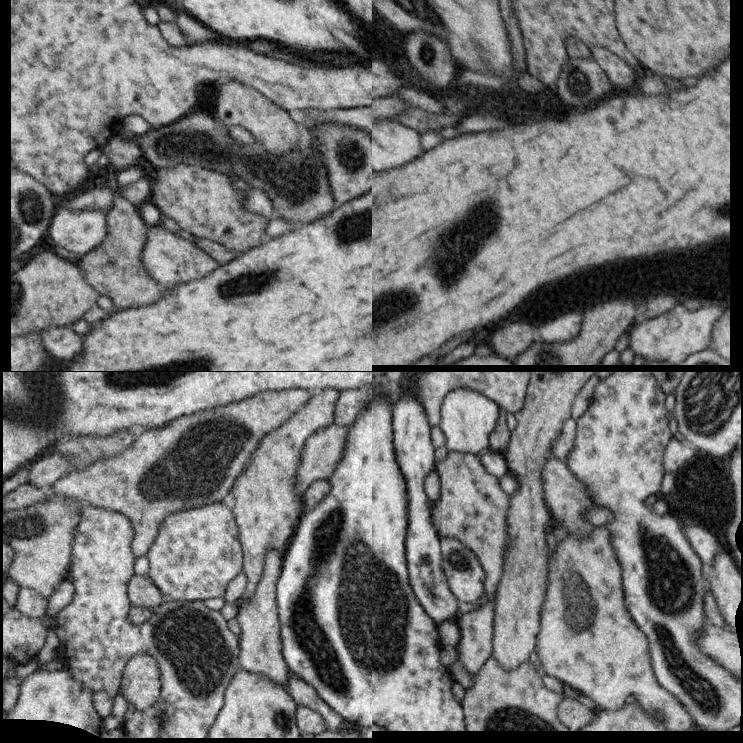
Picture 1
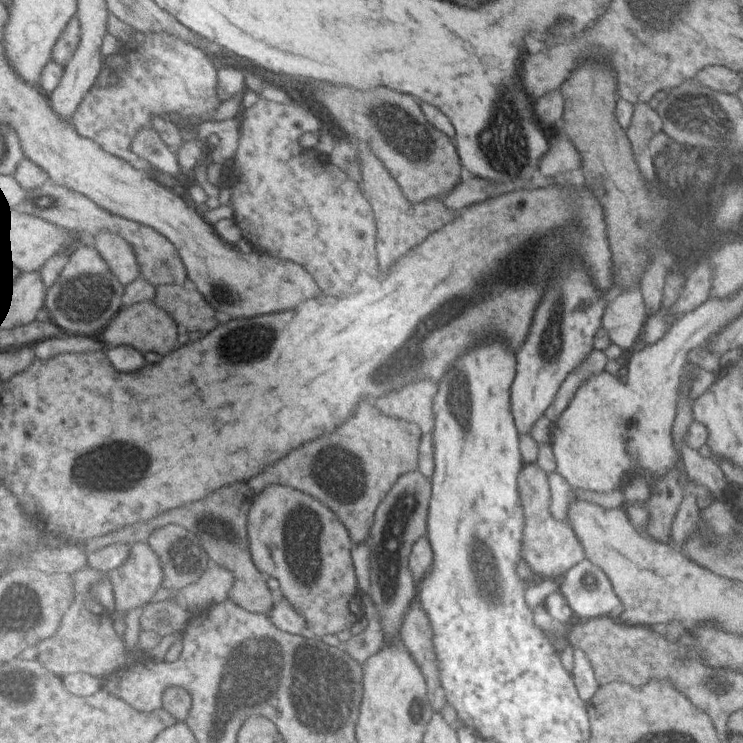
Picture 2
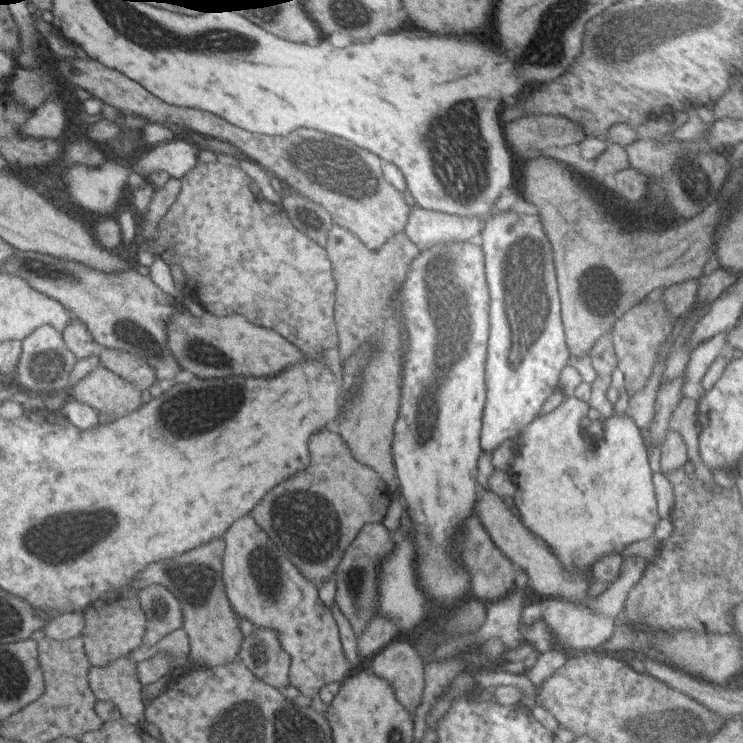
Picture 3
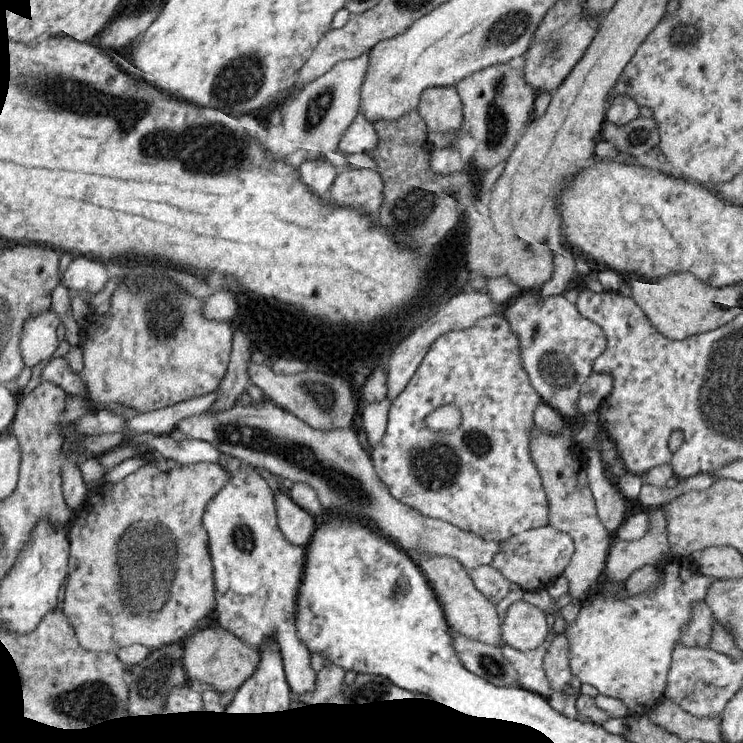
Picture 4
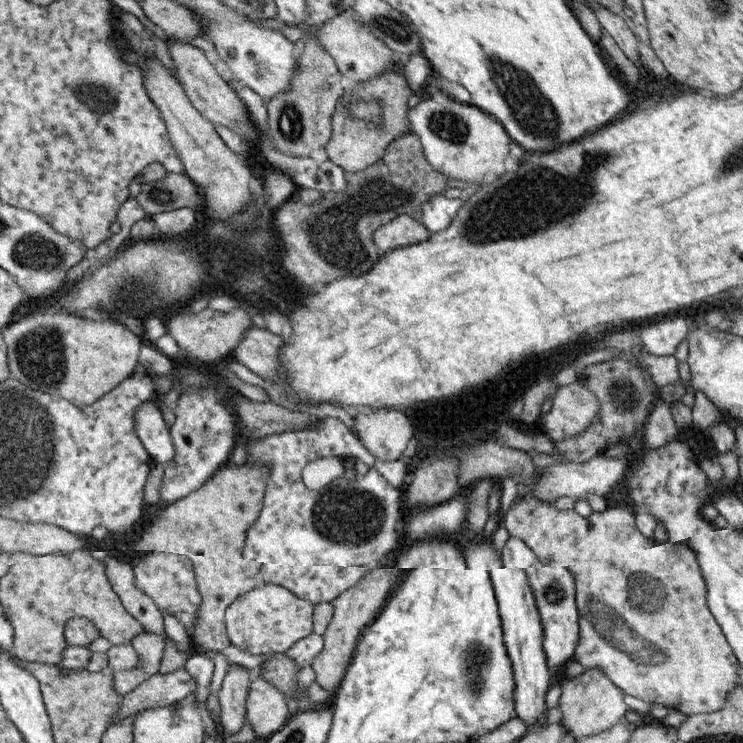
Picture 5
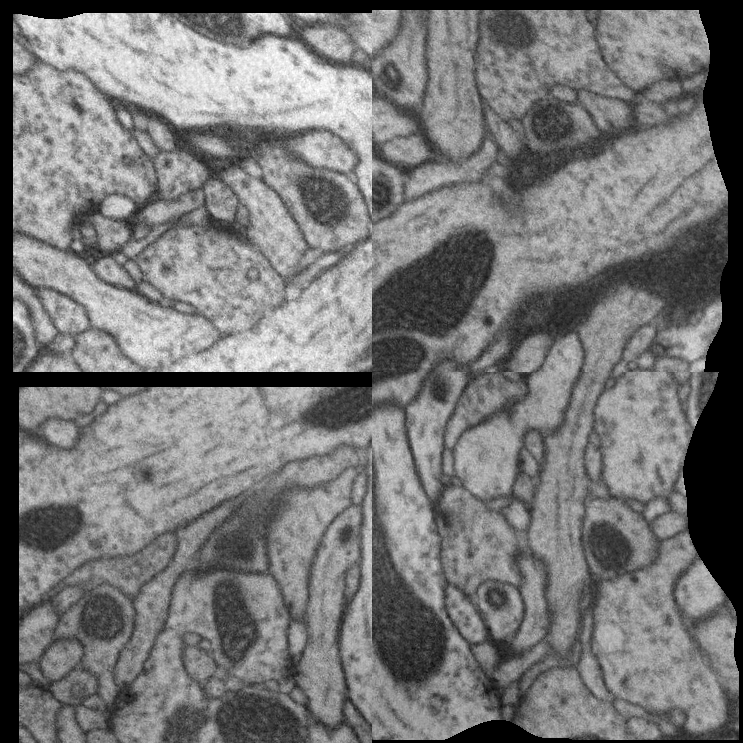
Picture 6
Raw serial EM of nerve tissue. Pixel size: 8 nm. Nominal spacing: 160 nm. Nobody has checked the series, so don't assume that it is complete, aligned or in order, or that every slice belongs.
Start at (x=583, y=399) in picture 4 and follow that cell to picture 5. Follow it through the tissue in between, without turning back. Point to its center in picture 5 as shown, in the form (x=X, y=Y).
(x=151, y=432)

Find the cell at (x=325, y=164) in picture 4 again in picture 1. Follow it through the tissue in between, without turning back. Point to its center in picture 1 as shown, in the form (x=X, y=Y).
(x=387, y=144)

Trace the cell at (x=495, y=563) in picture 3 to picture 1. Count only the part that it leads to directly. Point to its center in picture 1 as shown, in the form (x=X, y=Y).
(x=470, y=507)

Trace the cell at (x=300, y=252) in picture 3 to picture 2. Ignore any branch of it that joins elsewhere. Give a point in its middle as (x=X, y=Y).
(x=287, y=205)

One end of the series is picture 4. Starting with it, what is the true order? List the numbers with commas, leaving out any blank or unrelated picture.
4, 5, 1, 6, 2, 3

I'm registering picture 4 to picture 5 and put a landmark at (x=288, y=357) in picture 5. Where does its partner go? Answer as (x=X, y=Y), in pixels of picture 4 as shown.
(x=478, y=293)

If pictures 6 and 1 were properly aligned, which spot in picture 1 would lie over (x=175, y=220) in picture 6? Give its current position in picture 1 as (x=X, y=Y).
(x=189, y=139)

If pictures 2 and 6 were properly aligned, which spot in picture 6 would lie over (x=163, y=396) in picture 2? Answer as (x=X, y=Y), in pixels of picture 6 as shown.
(x=82, y=458)

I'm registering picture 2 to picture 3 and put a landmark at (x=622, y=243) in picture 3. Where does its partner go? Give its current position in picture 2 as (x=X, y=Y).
(x=662, y=201)

